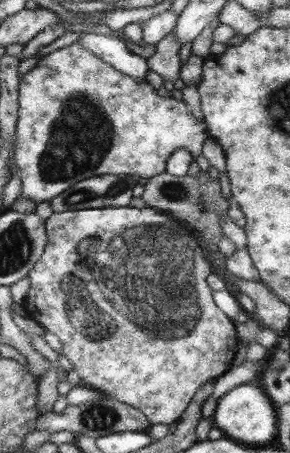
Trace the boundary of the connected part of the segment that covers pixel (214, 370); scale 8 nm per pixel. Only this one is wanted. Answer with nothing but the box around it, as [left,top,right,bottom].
[21,205,237,425]

